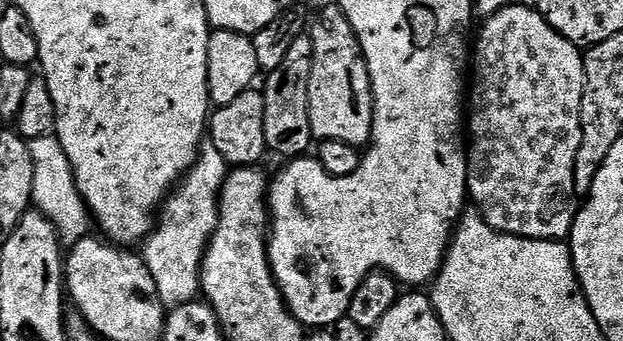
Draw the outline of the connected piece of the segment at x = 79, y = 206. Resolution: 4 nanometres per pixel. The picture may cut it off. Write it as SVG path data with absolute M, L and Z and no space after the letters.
M55 135L29 140L28 146L30 147L30 159L34 159L32 205L43 213L45 219L55 225L61 246L74 246L83 237L89 236L90 214L87 205L80 197L70 167L70 159L66 159L66 151L62 151L62 143Z

